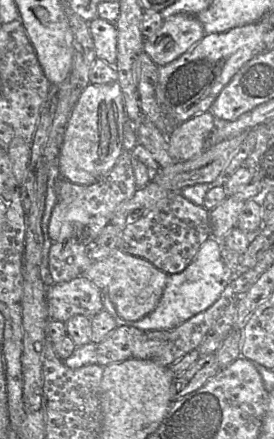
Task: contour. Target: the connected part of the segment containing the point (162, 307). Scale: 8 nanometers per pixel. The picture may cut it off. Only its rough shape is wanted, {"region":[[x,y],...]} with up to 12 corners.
{"region":[[210,236],[182,272],[168,275],[157,307],[119,326],[173,330],[213,305],[229,283]]}

